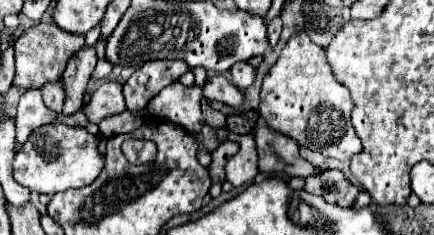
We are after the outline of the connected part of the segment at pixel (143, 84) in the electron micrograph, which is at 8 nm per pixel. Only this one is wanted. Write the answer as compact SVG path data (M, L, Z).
M151 61L141 65L123 85L129 111L143 111L147 103L167 85L175 83L187 65L183 61Z

